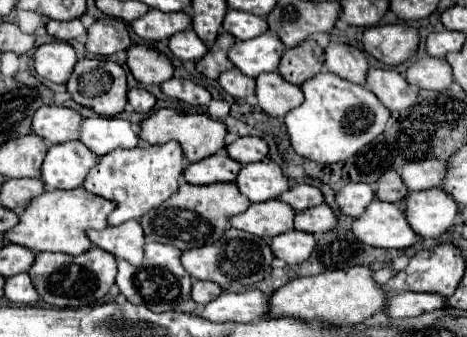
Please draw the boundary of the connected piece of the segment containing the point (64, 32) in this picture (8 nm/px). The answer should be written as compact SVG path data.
M50 19L46 27L48 27L48 33L54 39L60 39L60 41L70 41L70 39L76 39L76 37L86 33L80 19L72 19L72 21L54 21L54 19Z

